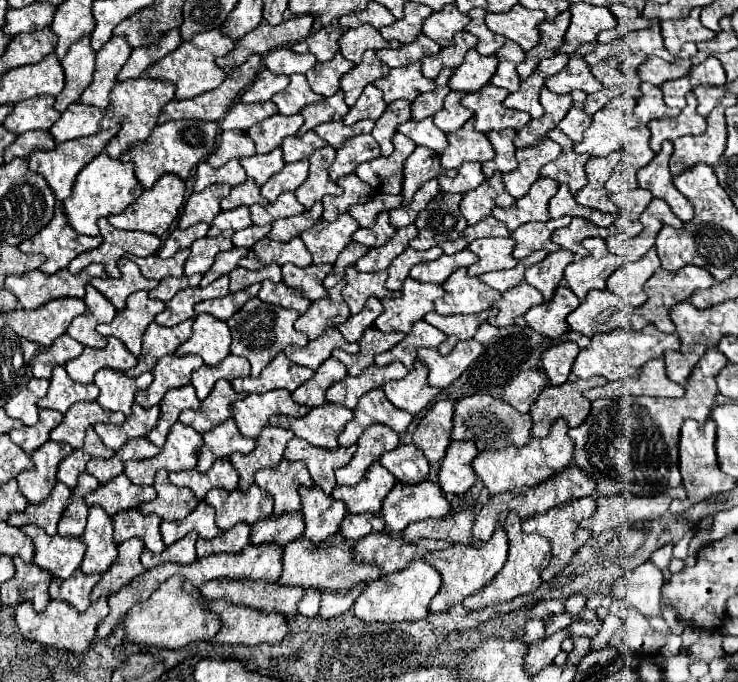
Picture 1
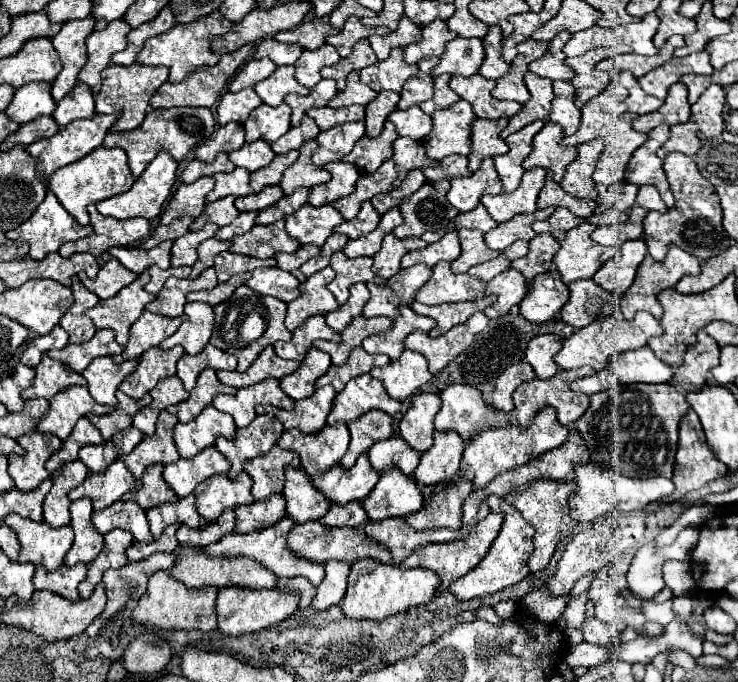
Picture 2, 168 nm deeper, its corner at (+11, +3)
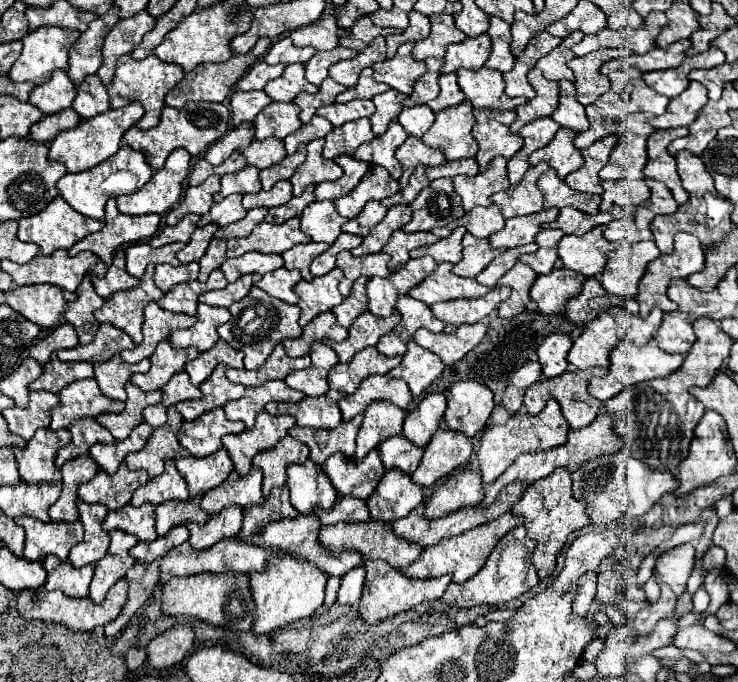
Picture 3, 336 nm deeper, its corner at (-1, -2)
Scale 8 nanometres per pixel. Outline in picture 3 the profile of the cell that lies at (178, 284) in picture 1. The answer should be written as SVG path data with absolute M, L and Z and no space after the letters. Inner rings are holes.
M188 263L188 265L156 265L156 275L154 275L154 283L168 293L170 287L174 287L176 283L184 283L184 281L194 281L198 277L198 263Z

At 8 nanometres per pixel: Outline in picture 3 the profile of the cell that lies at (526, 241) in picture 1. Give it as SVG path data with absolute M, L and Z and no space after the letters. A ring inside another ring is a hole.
M544 209L524 217L512 217L506 221L506 227L490 237L490 245L496 249L514 249L528 245L536 239L536 233L544 223L550 223L558 217L558 209Z

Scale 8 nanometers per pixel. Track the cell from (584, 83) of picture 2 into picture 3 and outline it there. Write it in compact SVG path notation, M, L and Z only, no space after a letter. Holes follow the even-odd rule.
M600 49L586 57L574 57L570 61L570 69L576 75L576 99L582 105L592 105L600 95L604 95L610 89L610 79L600 73L600 65L614 59L614 57L626 57L630 55L628 49Z

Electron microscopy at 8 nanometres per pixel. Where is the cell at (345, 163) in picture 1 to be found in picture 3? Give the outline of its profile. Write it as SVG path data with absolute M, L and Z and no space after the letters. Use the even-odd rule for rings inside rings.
M356 119L352 123L346 123L342 127L334 127L326 135L324 145L324 159L336 159L340 155L354 155L356 149L368 141L372 141L376 135L372 131L370 119Z

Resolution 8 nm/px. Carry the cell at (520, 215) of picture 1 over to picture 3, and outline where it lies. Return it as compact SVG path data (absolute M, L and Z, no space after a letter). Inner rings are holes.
M538 163L536 167L530 167L526 171L522 183L516 189L500 191L490 197L496 205L500 205L504 219L510 219L516 215L530 215L544 209L544 193L538 187L538 179L548 169L550 169L548 165Z

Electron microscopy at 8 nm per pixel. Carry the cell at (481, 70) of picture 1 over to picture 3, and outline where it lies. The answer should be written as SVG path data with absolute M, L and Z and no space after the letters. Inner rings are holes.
M488 35L448 45L440 73L442 75L454 73L462 67L464 69L480 69L486 63L486 59L490 57L490 51L492 51L492 41Z

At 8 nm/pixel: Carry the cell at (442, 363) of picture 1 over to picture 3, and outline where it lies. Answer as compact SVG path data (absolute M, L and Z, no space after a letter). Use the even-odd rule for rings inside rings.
M472 323L472 325L462 325L454 333L432 333L428 329L420 329L414 335L414 341L436 353L444 365L452 365L460 361L468 351L472 351L480 339L486 335L486 325L484 323Z

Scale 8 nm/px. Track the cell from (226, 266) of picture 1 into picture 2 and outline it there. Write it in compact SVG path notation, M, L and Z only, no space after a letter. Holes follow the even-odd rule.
M208 238L200 244L198 248L198 260L194 262L192 266L192 272L190 272L190 278L198 278L202 270L210 268L214 264L214 256L218 252L224 252L230 248L230 242L224 242L224 240L216 240L216 238Z

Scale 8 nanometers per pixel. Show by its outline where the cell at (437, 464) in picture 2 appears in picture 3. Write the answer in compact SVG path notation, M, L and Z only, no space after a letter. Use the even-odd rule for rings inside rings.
M440 429L432 437L432 445L424 449L424 457L412 479L420 487L430 487L438 479L450 475L454 469L466 465L472 455L472 441L456 431Z

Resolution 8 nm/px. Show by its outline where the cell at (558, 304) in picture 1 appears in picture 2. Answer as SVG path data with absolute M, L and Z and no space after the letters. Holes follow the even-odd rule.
M556 270L544 272L528 282L528 294L520 302L520 314L534 324L548 322L568 302L568 286Z

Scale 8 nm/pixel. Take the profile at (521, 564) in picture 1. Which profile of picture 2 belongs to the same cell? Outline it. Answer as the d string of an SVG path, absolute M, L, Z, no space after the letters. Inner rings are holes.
M504 502L504 506L500 506L500 512L504 514L504 522L502 522L502 528L500 528L496 540L492 542L488 554L480 560L480 564L474 570L470 570L466 576L458 578L456 582L452 582L448 586L448 592L454 594L458 600L472 600L478 596L494 594L498 590L518 584L530 572L528 558L532 556L532 548L534 548L534 544L532 544L534 528L530 524L526 524L524 518L520 516L520 512L514 506L510 506L508 502Z

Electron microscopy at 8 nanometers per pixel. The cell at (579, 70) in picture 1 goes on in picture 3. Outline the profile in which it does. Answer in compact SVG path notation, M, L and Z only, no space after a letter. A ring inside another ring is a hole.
M580 31L570 33L570 35L562 41L562 45L556 47L556 49L554 49L552 53L548 53L546 57L542 57L542 59L536 63L536 67L538 67L538 69L544 73L544 77L550 79L550 81L562 81L562 79L554 79L554 77L564 77L564 79L568 79L568 81L574 81L574 73L568 69L568 61L574 59L574 53L570 51L570 47L576 45L576 43L580 43L582 39L584 39L584 33L580 33Z

